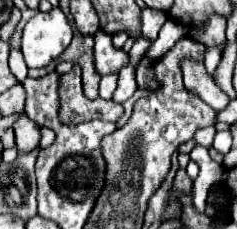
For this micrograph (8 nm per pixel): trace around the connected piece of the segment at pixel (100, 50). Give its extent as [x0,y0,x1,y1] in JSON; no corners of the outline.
[94,29,128,75]

